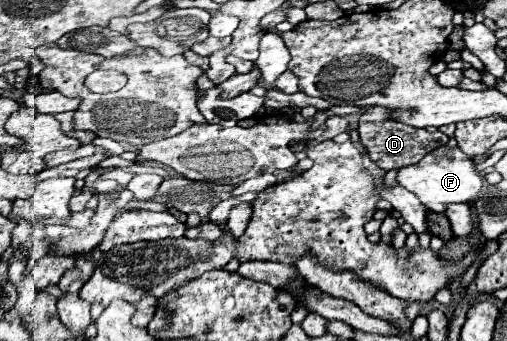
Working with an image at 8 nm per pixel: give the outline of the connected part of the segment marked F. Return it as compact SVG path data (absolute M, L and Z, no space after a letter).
M438 147L436 151L428 153L420 163L404 167L398 171L396 181L414 193L424 207L428 207L434 213L442 213L448 203L472 203L484 185L484 177L474 171L474 161L468 159L458 147Z

